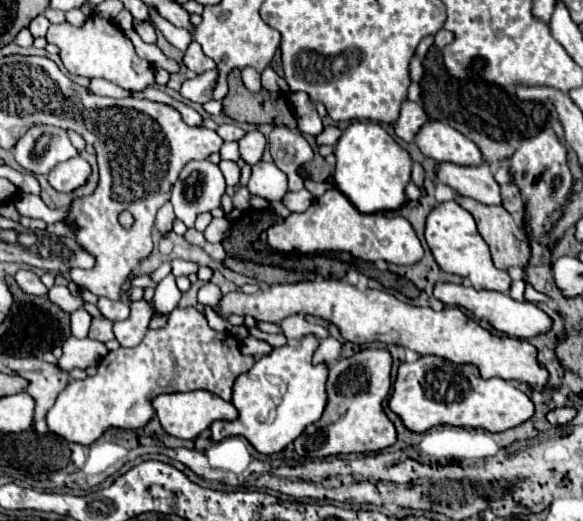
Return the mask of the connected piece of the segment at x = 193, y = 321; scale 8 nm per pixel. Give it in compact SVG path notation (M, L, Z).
M176 307L170 313L168 325L156 331L148 331L146 337L138 347L120 347L110 351L100 363L98 373L94 377L86 377L84 381L70 381L68 387L56 397L56 403L46 415L48 429L70 443L92 445L96 439L102 437L108 429L140 429L144 427L152 415L152 399L162 393L176 393L176 391L196 391L204 389L210 391L224 401L230 401L232 383L240 373L246 373L254 365L254 357L246 357L240 353L240 343L230 333L218 333L208 327L206 317L196 307Z

